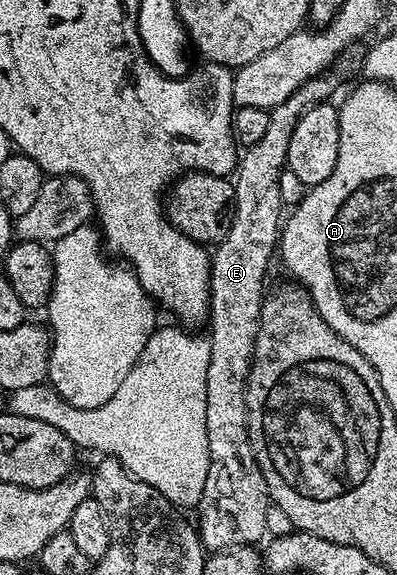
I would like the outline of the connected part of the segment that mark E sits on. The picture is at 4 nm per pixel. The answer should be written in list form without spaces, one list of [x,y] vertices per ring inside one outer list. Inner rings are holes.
[[[343,56],[334,63],[332,72],[319,74],[318,77],[308,80],[304,84],[300,84],[300,88],[296,88],[296,92],[292,92],[292,96],[288,96],[288,100],[284,100],[284,104],[274,107],[270,111],[270,119],[268,120],[268,129],[264,132],[264,137],[251,146],[245,147],[241,151],[238,159],[237,167],[232,175],[234,184],[234,219],[232,220],[232,228],[228,228],[228,236],[223,242],[217,243],[216,249],[213,251],[210,260],[210,313],[208,315],[208,337],[210,339],[210,359],[208,360],[208,380],[206,381],[206,431],[208,432],[208,456],[210,463],[208,464],[208,476],[204,480],[204,492],[200,496],[196,513],[198,513],[198,522],[196,521],[196,529],[198,531],[198,539],[202,541],[202,549],[207,552],[215,550],[230,550],[233,546],[254,546],[262,537],[265,539],[266,525],[270,522],[270,510],[272,514],[272,503],[270,493],[266,487],[264,476],[258,467],[258,461],[254,455],[252,448],[252,440],[248,432],[248,404],[246,403],[246,381],[250,375],[250,365],[254,359],[254,341],[256,340],[256,332],[258,324],[262,320],[262,303],[264,301],[264,293],[262,294],[262,285],[266,282],[266,269],[270,266],[270,257],[275,257],[280,241],[280,231],[284,225],[284,207],[280,200],[280,176],[283,170],[286,169],[286,157],[288,156],[288,144],[292,140],[292,132],[296,132],[296,124],[300,124],[300,116],[306,110],[311,110],[313,106],[319,106],[321,102],[327,101],[331,96],[330,93],[338,86],[338,78],[346,78],[353,70],[357,71],[360,66],[359,59],[351,56]]]

